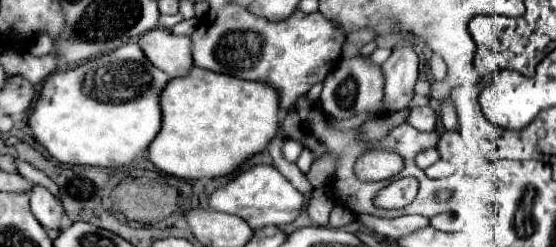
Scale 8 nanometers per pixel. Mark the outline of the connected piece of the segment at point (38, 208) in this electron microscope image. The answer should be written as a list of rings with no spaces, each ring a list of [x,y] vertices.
[[[33,184],[29,196],[31,196],[31,212],[35,214],[35,218],[45,228],[59,230],[59,220],[65,212],[65,208],[61,208],[61,202],[45,186],[39,184]]]

